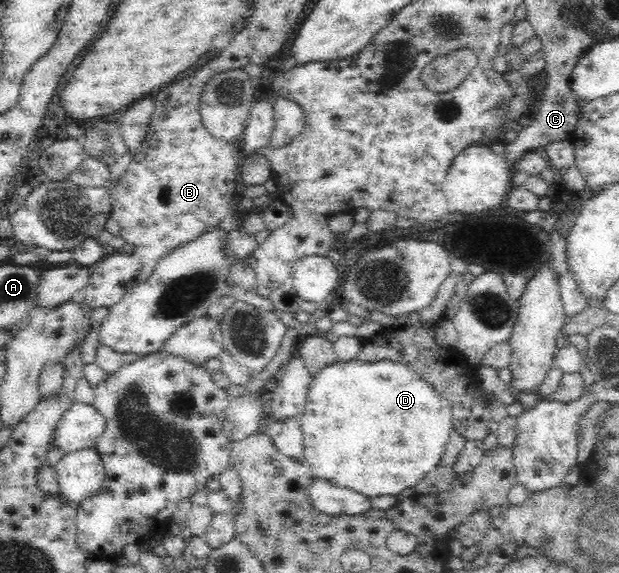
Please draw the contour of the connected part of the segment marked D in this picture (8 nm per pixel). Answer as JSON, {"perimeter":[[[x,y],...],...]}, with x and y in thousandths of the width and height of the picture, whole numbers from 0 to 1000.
{"perimeter":[[[577,625],[543,632],[514,649],[499,670],[493,714],[483,728],[491,759],[488,805],[499,813],[506,834],[530,838],[585,867],[641,867],[656,852],[674,848],[691,824],[712,810],[717,778],[727,754],[735,750],[732,729],[730,703],[648,632],[620,627],[586,634]]]}

